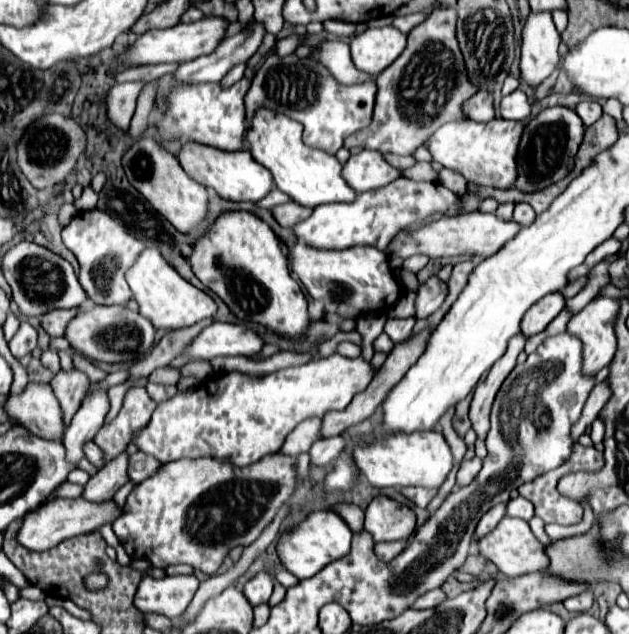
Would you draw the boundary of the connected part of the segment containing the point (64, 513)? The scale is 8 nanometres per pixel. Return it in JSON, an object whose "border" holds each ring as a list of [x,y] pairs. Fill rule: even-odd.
{"border":[[[52,498],[46,504],[42,504],[40,508],[32,510],[24,516],[20,530],[16,532],[16,540],[28,550],[44,552],[44,550],[50,550],[50,548],[58,546],[66,538],[72,538],[72,536],[78,536],[78,534],[90,534],[96,528],[100,528],[102,524],[114,522],[114,518],[118,518],[120,514],[122,514],[122,510],[118,510],[112,500],[102,502],[102,504],[94,504],[94,502],[86,502],[82,498],[76,498],[76,500]]]}

